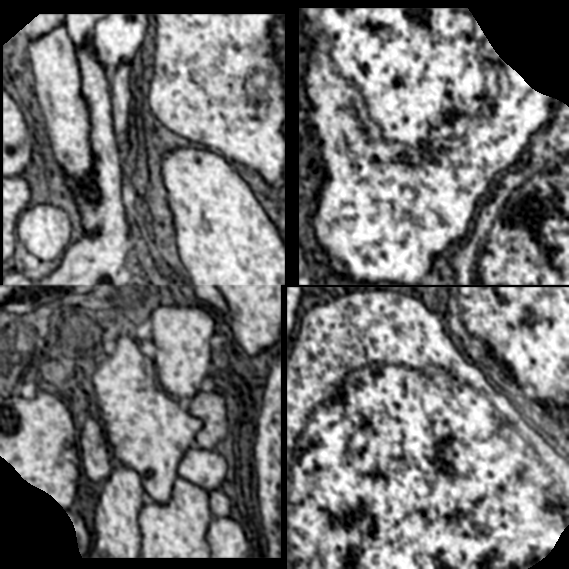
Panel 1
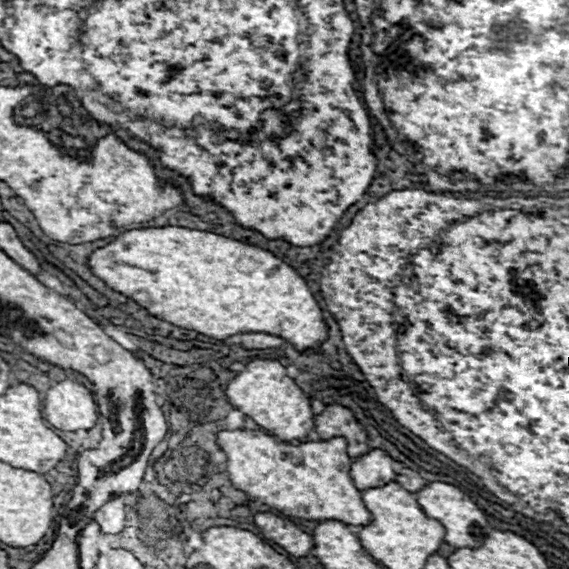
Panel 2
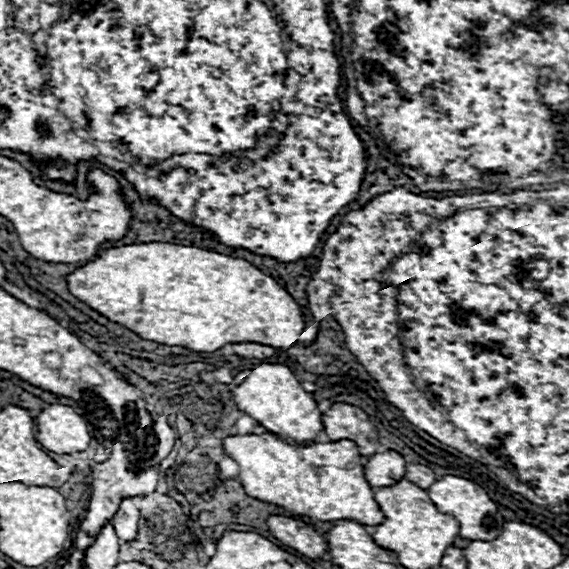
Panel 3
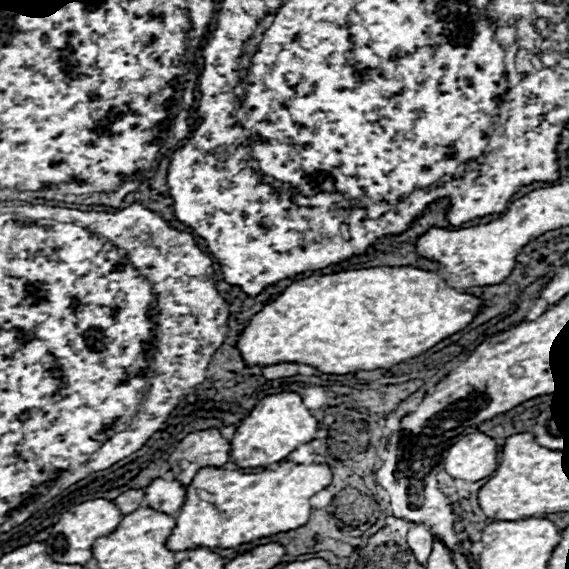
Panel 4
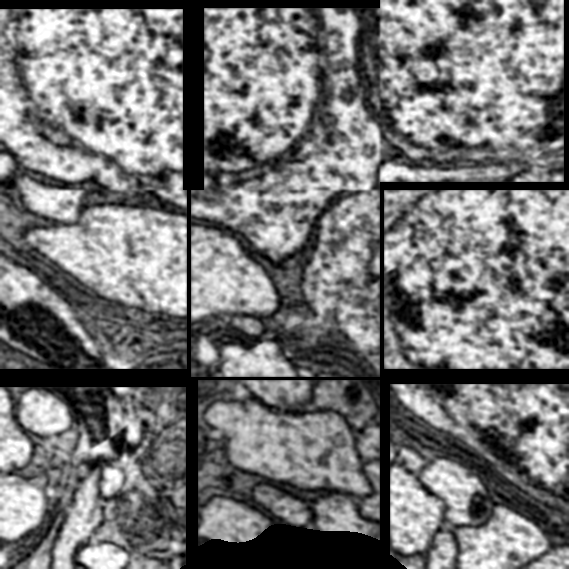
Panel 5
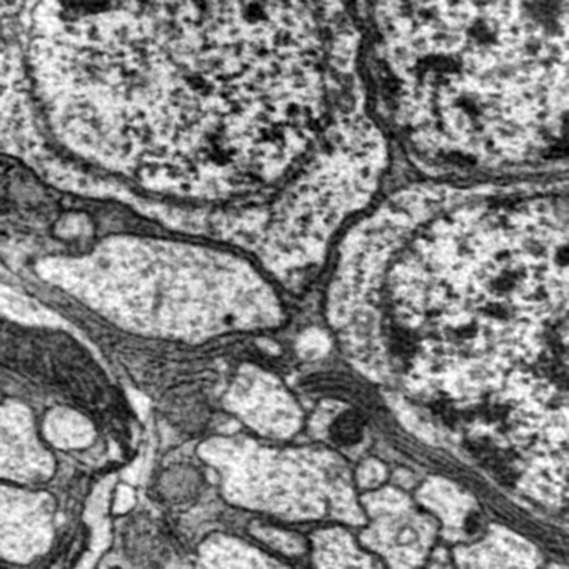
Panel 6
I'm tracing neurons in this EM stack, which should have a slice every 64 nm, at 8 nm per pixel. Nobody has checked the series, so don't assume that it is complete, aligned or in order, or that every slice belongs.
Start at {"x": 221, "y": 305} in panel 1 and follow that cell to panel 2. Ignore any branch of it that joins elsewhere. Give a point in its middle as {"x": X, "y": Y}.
{"x": 250, "y": 340}

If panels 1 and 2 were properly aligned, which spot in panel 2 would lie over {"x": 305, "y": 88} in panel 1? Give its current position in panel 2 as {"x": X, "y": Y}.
{"x": 147, "y": 132}

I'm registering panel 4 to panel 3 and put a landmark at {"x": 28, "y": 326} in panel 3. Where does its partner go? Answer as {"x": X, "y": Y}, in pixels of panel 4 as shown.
{"x": 507, "y": 354}

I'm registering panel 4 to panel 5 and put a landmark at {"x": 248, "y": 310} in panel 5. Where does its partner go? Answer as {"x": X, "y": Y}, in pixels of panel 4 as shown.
{"x": 277, "y": 355}

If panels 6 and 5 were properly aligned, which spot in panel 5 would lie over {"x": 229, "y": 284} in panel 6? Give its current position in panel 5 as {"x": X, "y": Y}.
{"x": 212, "y": 263}

